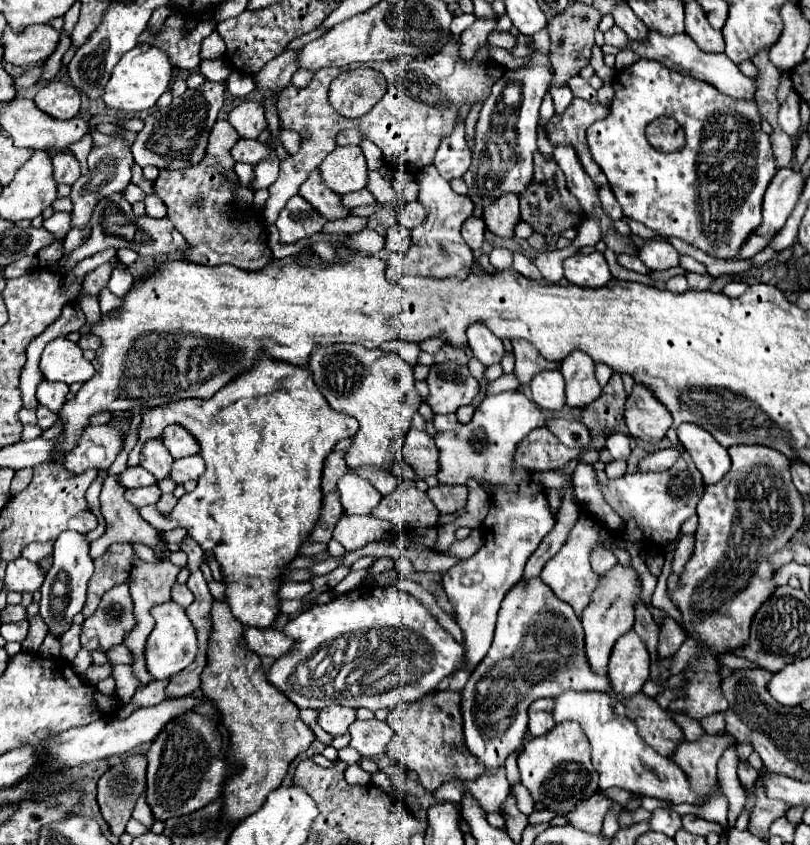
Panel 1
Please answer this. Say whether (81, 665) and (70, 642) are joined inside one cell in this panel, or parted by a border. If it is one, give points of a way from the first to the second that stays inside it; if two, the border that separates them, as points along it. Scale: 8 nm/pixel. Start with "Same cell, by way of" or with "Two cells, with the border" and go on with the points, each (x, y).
Two cells, with the border (71, 664), (73, 662), (73, 659), (75, 659), (75, 657), (77, 656), (77, 653), (79, 653), (79, 649), (82, 648)

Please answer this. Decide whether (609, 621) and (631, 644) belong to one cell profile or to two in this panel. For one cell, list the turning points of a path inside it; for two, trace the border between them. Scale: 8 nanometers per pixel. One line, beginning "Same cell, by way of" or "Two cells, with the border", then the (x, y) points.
Two cells, with the border (608, 676), (609, 659), (611, 656), (611, 651), (615, 646), (615, 643), (623, 635), (626, 635), (627, 633), (629, 633), (629, 631), (633, 630)

